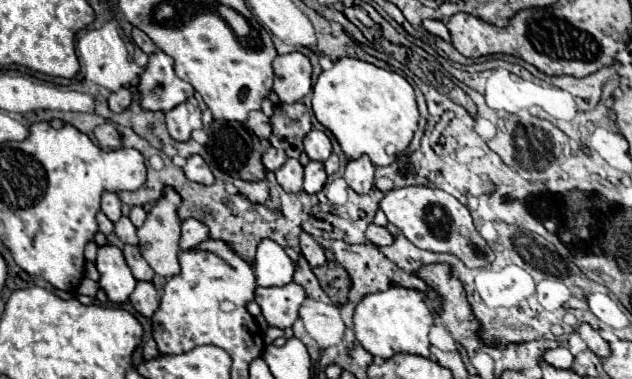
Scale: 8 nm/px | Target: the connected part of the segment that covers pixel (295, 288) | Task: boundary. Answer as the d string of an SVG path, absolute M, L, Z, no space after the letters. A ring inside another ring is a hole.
M295 282L281 288L273 286L255 290L255 302L261 306L263 318L267 320L269 326L281 330L293 326L303 300L305 300L305 290Z

